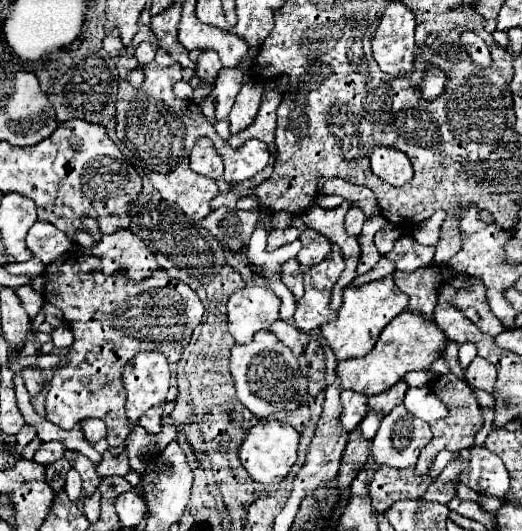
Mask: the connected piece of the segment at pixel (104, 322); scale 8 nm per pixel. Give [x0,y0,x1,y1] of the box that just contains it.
[46,259,204,447]

